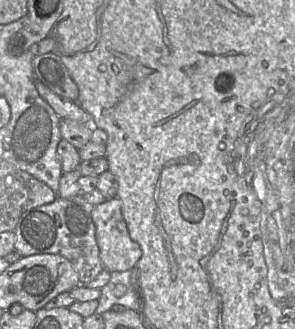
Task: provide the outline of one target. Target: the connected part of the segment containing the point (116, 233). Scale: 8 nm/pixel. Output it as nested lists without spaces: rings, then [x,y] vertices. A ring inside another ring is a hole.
[[[118,197],[95,205],[92,220],[104,269],[109,272],[133,269],[142,256],[140,245],[129,234]]]

